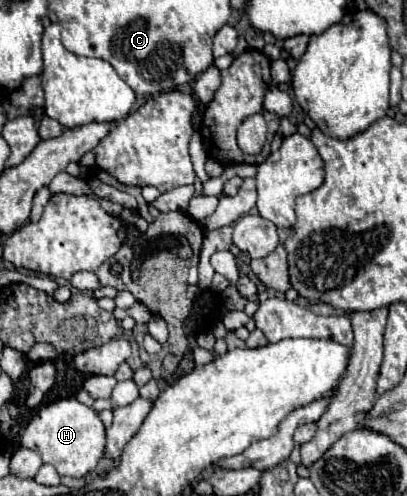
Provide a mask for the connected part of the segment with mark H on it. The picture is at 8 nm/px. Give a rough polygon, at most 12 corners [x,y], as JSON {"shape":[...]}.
{"shape":[[75,398],[43,406],[21,432],[59,476],[103,458],[105,426]]}

